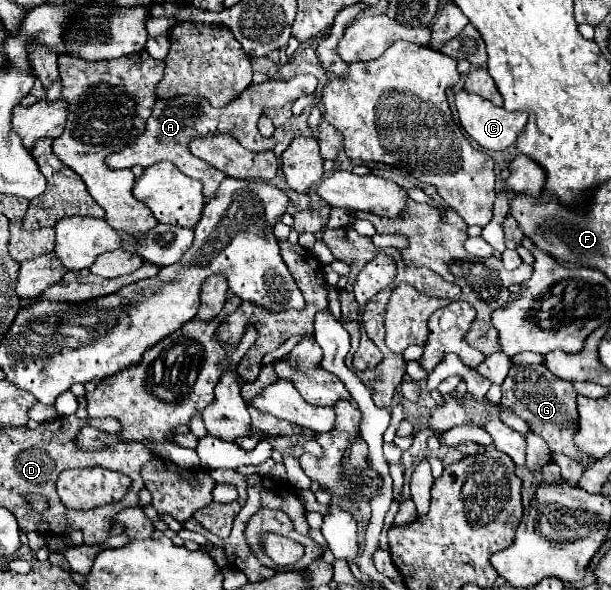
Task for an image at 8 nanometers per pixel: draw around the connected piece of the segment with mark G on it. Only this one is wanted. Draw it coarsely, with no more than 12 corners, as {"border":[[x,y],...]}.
{"border":[[515,364],[501,408],[551,452],[583,466],[573,444],[577,392],[545,364]]}

